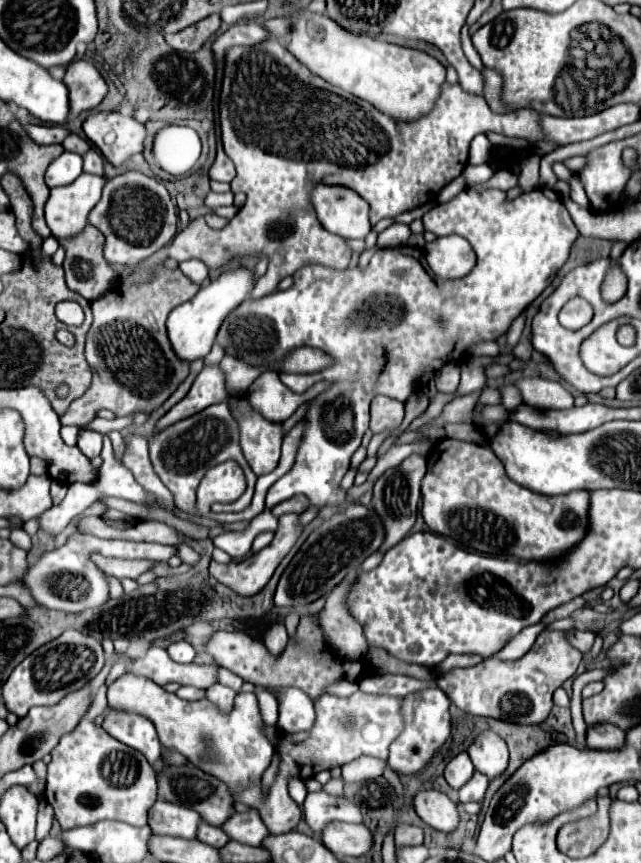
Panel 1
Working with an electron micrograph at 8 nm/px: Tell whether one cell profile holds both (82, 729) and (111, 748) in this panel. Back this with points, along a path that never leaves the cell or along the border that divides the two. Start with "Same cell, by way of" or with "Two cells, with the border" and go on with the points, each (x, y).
Same cell, by way of (93, 734)

